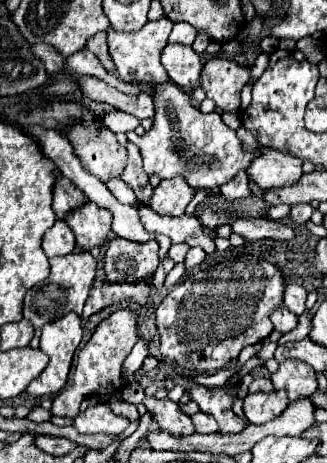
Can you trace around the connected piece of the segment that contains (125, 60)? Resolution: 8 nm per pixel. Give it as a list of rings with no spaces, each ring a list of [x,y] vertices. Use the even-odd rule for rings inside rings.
[[[165,16],[159,20],[149,20],[139,32],[115,32],[111,26],[107,30],[107,44],[109,44],[109,54],[115,62],[115,68],[119,70],[121,80],[125,82],[165,82],[167,72],[159,62],[161,50],[167,44],[169,32],[173,28],[173,22],[167,20]]]

